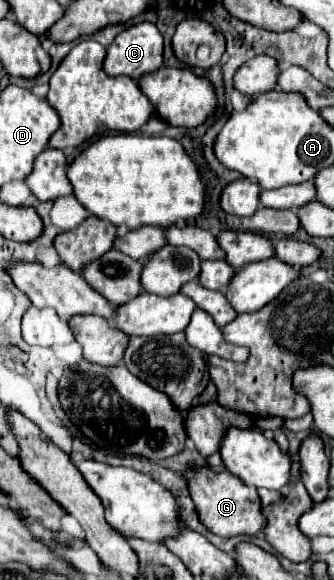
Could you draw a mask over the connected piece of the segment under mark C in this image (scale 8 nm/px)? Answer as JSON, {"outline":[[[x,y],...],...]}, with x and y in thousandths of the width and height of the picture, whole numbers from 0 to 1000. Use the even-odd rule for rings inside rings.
{"outline":[[[452,38],[368,52],[320,83],[314,124],[326,131],[386,131],[416,138],[488,114],[488,62]]]}

